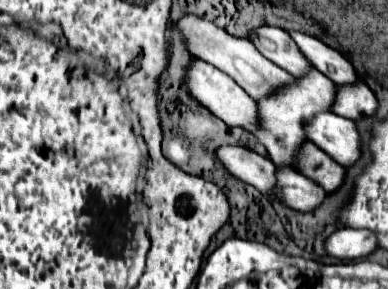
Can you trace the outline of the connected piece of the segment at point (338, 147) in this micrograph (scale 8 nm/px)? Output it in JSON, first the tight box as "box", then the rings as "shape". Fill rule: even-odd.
{"box":[304,112,360,166],"shape":[[[318,112],[304,120],[304,134],[330,158],[350,166],[360,156],[360,138],[352,120],[332,112]]]}

